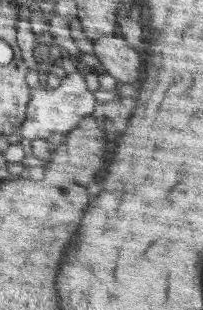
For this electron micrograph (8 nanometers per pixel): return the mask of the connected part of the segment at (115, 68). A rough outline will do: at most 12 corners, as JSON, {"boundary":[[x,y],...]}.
{"boundary":[[114,34],[95,39],[96,58],[120,82],[134,82],[140,58]]}

